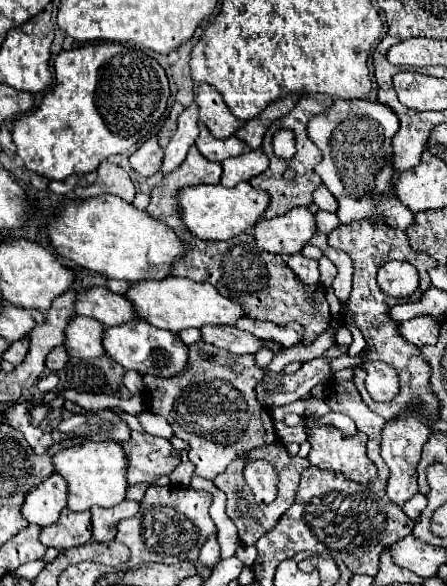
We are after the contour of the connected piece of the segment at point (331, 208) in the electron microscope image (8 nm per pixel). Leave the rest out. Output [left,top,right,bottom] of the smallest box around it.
[314,186,338,212]

